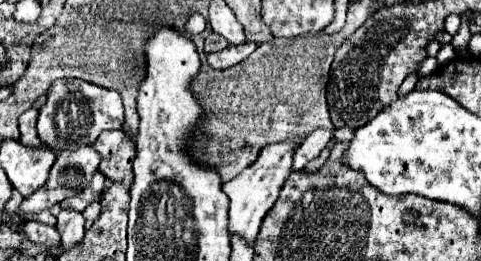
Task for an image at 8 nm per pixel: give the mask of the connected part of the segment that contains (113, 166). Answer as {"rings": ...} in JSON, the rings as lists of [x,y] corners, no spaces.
{"rings":[[[109,130],[97,138],[93,148],[101,154],[101,172],[115,180],[131,186],[131,162],[135,158],[135,144],[123,136],[123,130]]]}

